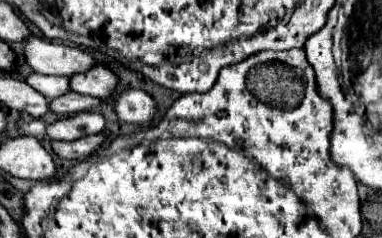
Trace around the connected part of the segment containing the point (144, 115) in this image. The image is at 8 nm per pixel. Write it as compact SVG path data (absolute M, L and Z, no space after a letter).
M129 88L115 96L115 114L121 122L147 126L151 124L155 112L157 112L157 106L153 98L143 90Z

